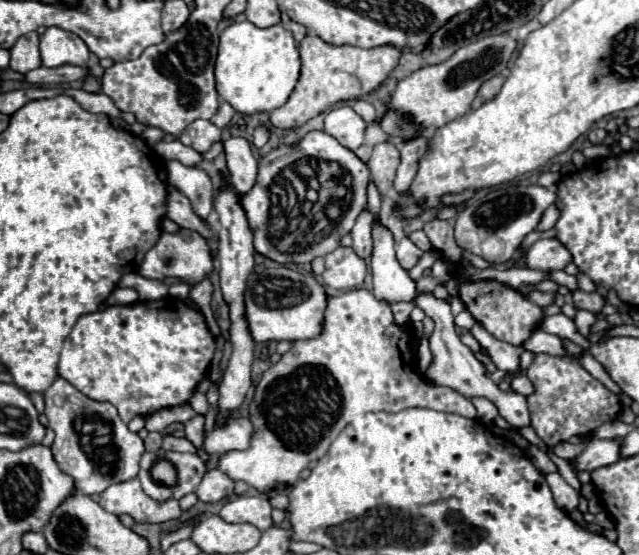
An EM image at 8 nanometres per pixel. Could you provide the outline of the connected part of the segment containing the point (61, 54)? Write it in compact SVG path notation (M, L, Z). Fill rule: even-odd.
M46 28L46 32L40 37L40 54L43 66L86 66L90 50L88 46L72 32L62 28Z

